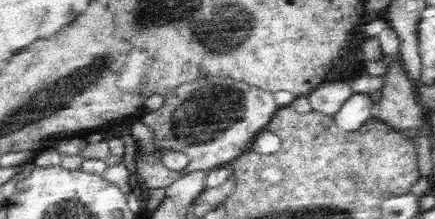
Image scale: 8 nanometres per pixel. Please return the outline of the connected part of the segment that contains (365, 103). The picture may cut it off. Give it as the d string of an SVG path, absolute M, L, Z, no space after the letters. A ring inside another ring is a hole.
M352 94L333 115L336 125L342 131L358 131L360 126L371 117L373 106L374 102L369 94Z

